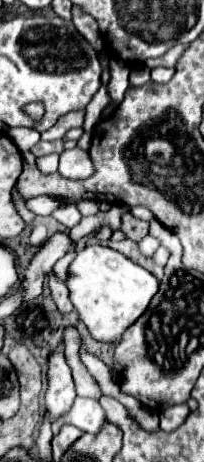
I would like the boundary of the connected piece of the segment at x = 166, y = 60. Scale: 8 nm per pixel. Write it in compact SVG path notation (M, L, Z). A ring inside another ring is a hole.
M177 44L175 48L167 50L167 52L165 52L161 58L145 60L145 64L147 64L149 68L157 68L157 66L167 66L167 68L173 68L173 66L175 66L175 62L179 60L179 56L183 54L183 50L185 50L185 44Z

